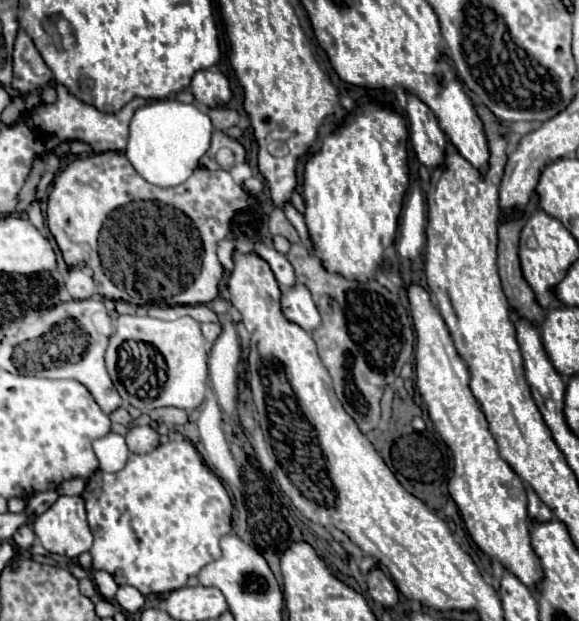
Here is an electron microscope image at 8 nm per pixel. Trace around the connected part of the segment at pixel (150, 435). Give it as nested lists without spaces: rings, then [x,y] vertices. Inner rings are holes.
[[[136,425],[128,431],[126,443],[132,453],[150,453],[158,447],[160,435],[148,425]]]

